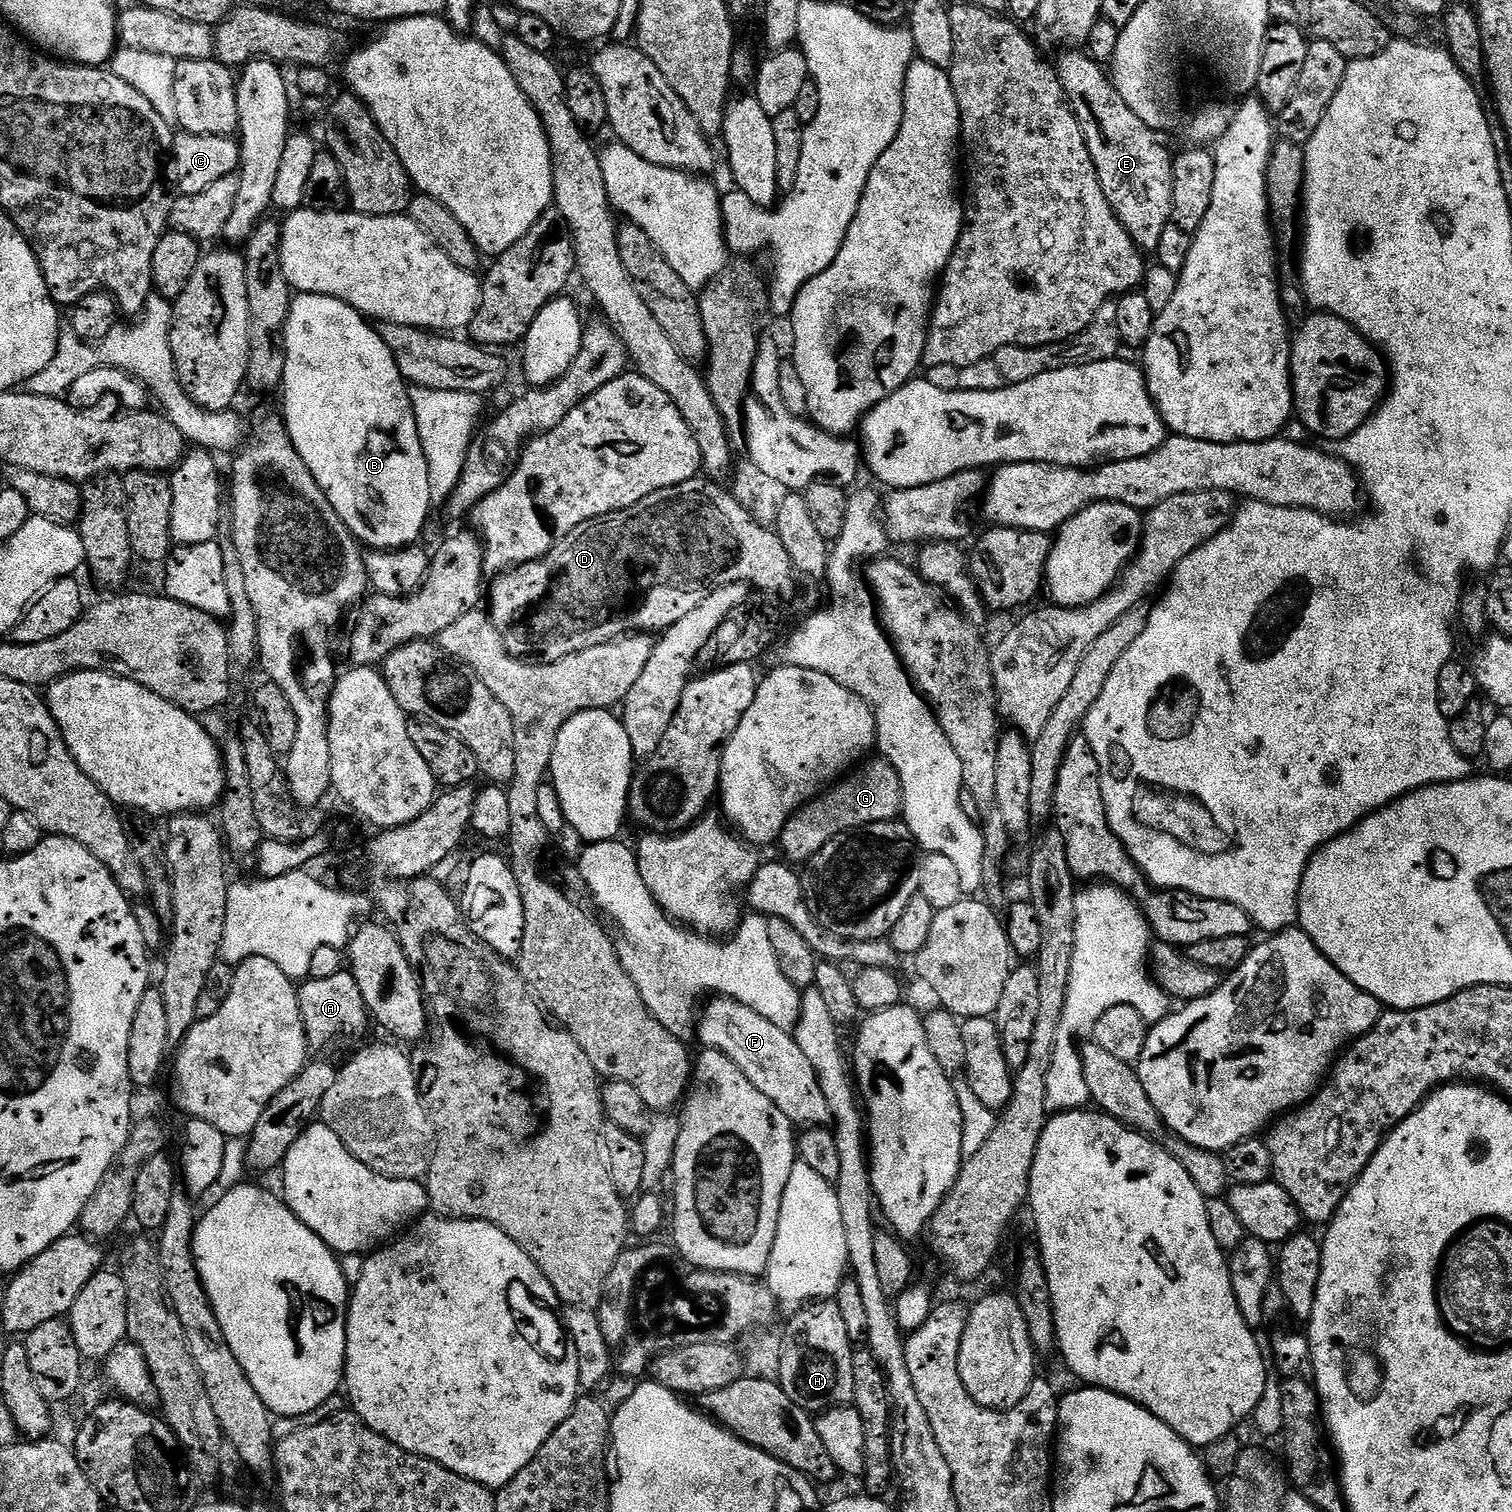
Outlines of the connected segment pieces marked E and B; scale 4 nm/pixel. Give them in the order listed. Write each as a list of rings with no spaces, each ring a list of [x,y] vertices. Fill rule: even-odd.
[[[1084,50],[1061,52],[1064,53],[1061,54],[1060,61],[1055,61],[1054,67],[1060,76],[1068,105],[1072,107],[1072,112],[1078,118],[1080,129],[1086,138],[1086,146],[1090,150],[1090,158],[1102,182],[1102,190],[1114,214],[1120,219],[1122,226],[1126,226],[1137,248],[1145,254],[1155,253],[1158,242],[1162,238],[1162,230],[1172,213],[1173,153],[1171,151],[1168,153],[1167,146],[1160,141],[1161,133],[1146,126],[1146,122],[1142,122],[1142,118],[1138,118],[1138,114],[1134,114],[1134,110],[1130,110],[1130,106],[1122,102],[1122,94],[1118,94],[1111,75],[1094,57]]]
[[[305,292],[297,295],[290,306],[290,314],[286,318],[286,330],[284,331],[284,345],[286,346],[286,370],[284,371],[284,412],[282,419],[288,427],[294,446],[306,462],[310,474],[318,482],[320,489],[326,494],[330,506],[342,518],[342,522],[352,531],[361,545],[369,549],[397,550],[408,545],[415,545],[424,532],[424,523],[428,520],[428,511],[434,508],[430,498],[430,474],[426,466],[426,454],[422,450],[422,442],[418,438],[418,426],[412,409],[412,399],[408,396],[409,385],[402,378],[398,370],[398,364],[394,362],[394,354],[390,354],[390,346],[380,337],[379,331],[361,314],[354,310],[346,302],[329,296],[319,296]]]

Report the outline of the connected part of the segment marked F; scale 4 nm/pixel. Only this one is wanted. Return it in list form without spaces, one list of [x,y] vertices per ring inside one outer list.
[[[716,996],[707,1004],[698,1020],[698,1040],[700,1036],[704,1048],[726,1054],[726,1058],[730,1058],[730,1062],[734,1062],[738,1070],[742,1070],[742,1074],[746,1074],[746,1078],[750,1078],[750,1082],[754,1082],[754,1086],[786,1114],[793,1126],[818,1128],[831,1125],[830,1106],[826,1094],[822,1094],[818,1074],[789,1029],[774,1026],[774,1022],[762,1018],[758,1010],[729,996]]]

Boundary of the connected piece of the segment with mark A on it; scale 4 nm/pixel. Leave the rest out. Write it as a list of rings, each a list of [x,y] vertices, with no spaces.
[[[345,970],[333,974],[331,978],[305,979],[298,988],[300,1009],[304,1025],[308,1031],[308,1047],[324,1048],[343,1036],[360,1036],[370,1025],[368,1007],[362,998],[362,990],[358,990],[358,982],[351,971]]]

